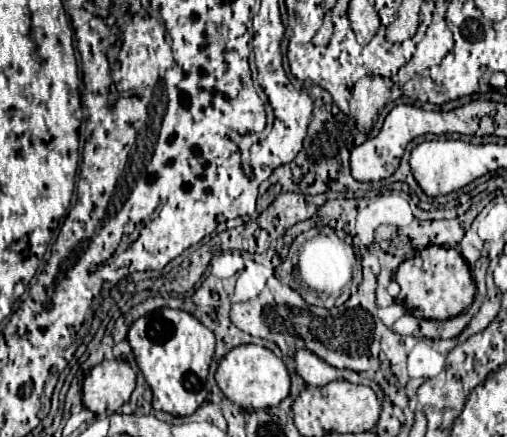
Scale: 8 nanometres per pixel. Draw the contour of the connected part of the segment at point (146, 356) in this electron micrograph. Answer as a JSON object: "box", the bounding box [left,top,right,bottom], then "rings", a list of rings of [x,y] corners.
{"box":[128,307,216,417],"rings":[[[168,307],[152,311],[134,321],[128,331],[128,343],[134,351],[138,367],[142,369],[152,389],[154,409],[162,409],[172,417],[186,417],[206,401],[206,377],[214,357],[216,337],[190,313]]]}

